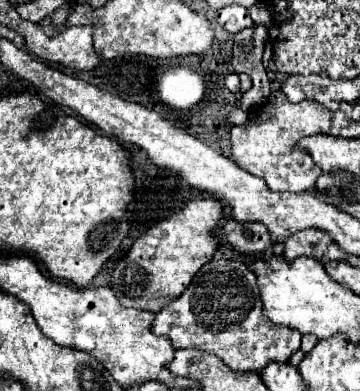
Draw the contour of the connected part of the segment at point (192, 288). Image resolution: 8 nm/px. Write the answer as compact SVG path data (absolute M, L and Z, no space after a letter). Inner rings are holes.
M214 258L212 262L204 264L200 272L194 276L192 284L180 294L172 304L166 304L152 324L154 334L164 334L172 340L174 348L200 348L204 352L216 354L230 366L234 372L260 372L268 362L288 362L288 358L300 348L300 332L294 332L288 326L272 324L262 314L262 300L256 284L256 276L248 270L248 266L240 260L222 260Z

